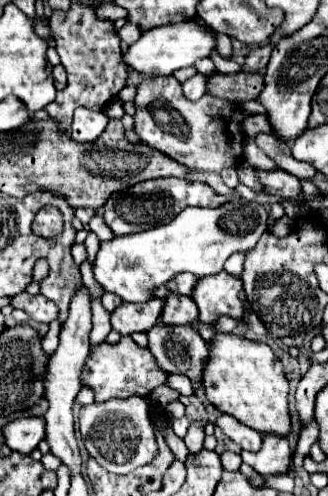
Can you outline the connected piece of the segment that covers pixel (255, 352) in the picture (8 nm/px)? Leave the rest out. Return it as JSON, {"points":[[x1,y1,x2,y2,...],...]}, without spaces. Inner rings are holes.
{"points":[[218,333,210,343,210,357,204,367,204,389,208,401,222,413,236,417,242,425,258,433,290,433,288,379,280,359,266,343]]}

